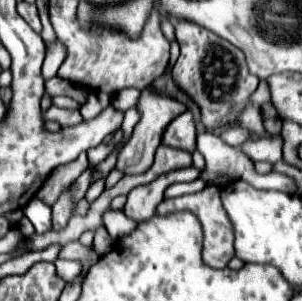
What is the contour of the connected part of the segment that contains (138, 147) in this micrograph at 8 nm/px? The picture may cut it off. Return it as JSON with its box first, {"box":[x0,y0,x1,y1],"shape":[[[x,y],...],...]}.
{"box":[115,88,187,174],"shape":[[[145,88],[145,90],[141,92],[141,98],[139,98],[137,108],[139,108],[139,112],[141,112],[141,120],[139,120],[139,124],[135,126],[131,140],[129,140],[129,142],[123,146],[123,150],[117,154],[117,164],[115,164],[115,168],[123,170],[125,174],[141,174],[141,172],[145,172],[145,170],[153,164],[155,150],[157,150],[157,146],[161,144],[161,136],[163,136],[167,124],[187,110],[187,106],[185,106],[183,102],[179,102],[179,100],[167,96],[167,94],[155,92],[153,88]]]}

